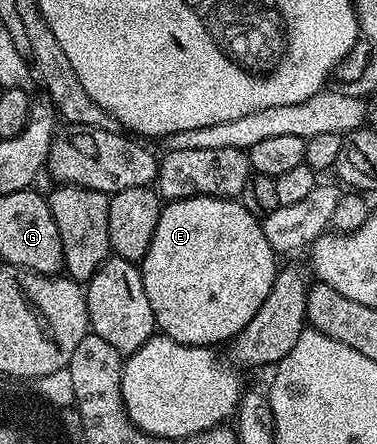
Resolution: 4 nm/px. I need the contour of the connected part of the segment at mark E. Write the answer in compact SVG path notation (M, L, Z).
M191 197L181 201L167 202L160 210L158 227L154 231L154 239L150 243L150 251L146 251L143 262L140 265L142 283L146 287L146 299L150 299L150 311L154 311L157 330L163 336L174 339L183 345L203 345L205 347L220 347L220 344L231 342L233 337L239 335L242 327L254 319L258 307L266 303L266 295L270 295L270 287L276 278L278 268L277 254L273 253L270 243L264 234L261 218L250 215L246 207L240 205L239 200L226 197Z

